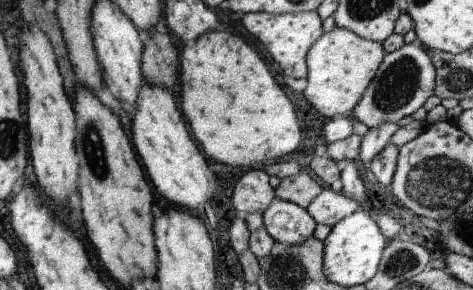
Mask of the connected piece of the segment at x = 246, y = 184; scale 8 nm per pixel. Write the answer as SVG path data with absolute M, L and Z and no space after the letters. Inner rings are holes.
M254 167L242 171L231 199L238 211L262 214L275 197L275 188L269 182L268 173L263 167Z

